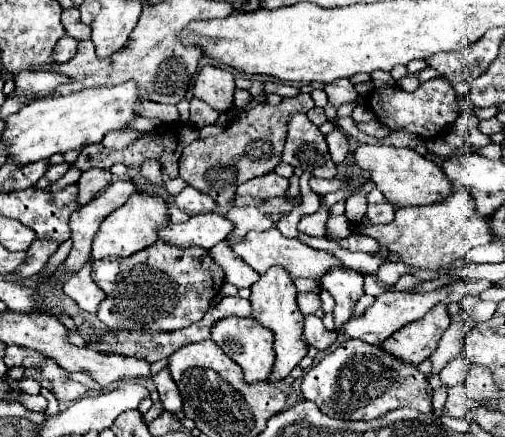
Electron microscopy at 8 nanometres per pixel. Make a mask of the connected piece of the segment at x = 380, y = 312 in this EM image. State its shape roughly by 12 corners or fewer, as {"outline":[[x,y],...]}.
{"outline":[[466,282],[426,294],[384,292],[340,336],[382,344],[432,306],[462,302]]}

